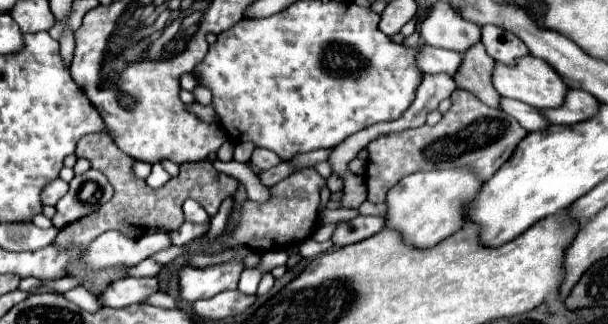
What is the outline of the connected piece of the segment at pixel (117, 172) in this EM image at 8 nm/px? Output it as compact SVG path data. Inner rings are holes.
M86 135L78 141L76 147L76 155L84 157L92 163L94 169L102 171L110 185L114 187L114 197L102 205L96 213L86 215L80 221L74 221L72 225L66 225L64 229L58 229L56 241L54 245L58 247L68 247L68 245L80 245L86 247L90 245L98 235L116 229L132 239L138 239L142 235L148 233L156 233L156 231L174 231L182 225L182 203L192 197L196 199L210 217L214 217L220 209L220 203L234 195L238 189L238 181L230 175L224 173L216 173L210 161L202 161L202 163L184 163L180 165L180 175L170 179L164 187L160 189L150 189L146 185L146 181L140 181L132 175L132 157L128 157L126 153L120 153L120 149L116 147L116 143L108 137L108 135Z

